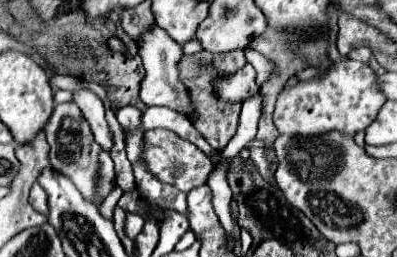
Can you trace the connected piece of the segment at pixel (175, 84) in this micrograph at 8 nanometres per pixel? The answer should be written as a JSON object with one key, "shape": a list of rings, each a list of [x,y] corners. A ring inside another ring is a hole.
{"shape":[[[156,27],[152,29],[150,33],[146,33],[142,37],[142,43],[140,43],[140,57],[144,61],[144,67],[146,67],[146,77],[144,77],[144,85],[140,89],[140,99],[152,107],[152,105],[160,105],[160,107],[170,107],[178,113],[184,113],[192,119],[192,107],[190,107],[190,97],[188,97],[188,91],[186,87],[180,83],[178,79],[178,59],[182,57],[182,47],[172,41],[168,37],[168,33],[164,33],[164,29]]]}

